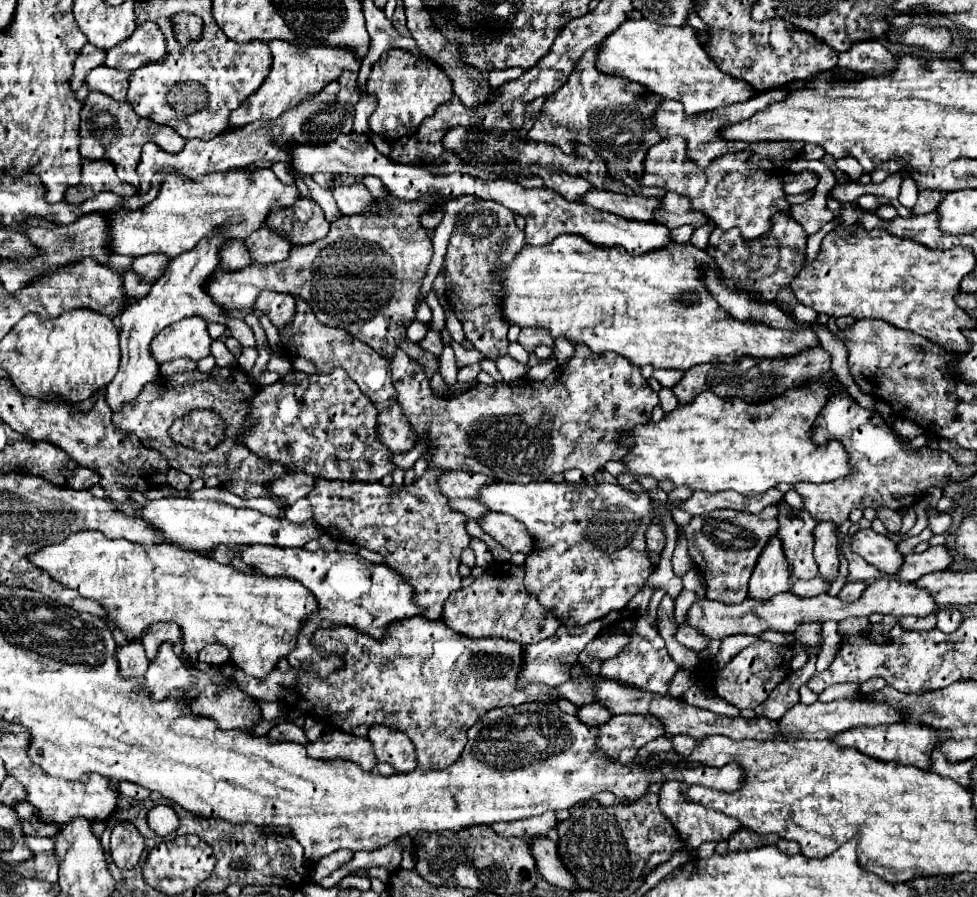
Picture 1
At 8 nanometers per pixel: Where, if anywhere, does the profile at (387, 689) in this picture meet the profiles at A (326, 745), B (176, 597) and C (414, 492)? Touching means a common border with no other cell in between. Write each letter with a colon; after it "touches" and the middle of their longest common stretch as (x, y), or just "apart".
A: touches (340, 730)
B: touches (247, 674)
C: touches (429, 618)

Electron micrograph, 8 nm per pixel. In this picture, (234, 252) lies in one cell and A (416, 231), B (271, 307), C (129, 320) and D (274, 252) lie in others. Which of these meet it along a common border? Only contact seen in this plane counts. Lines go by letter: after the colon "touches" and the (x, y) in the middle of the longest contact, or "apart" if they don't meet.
A: touches (235, 270)
B: apart
C: touches (218, 255)
D: touches (247, 251)

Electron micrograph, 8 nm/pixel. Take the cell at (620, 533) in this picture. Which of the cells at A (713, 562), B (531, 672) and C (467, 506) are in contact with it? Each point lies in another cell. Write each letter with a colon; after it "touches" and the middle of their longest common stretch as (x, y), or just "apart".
A: apart
B: touches (584, 623)
C: touches (483, 504)

